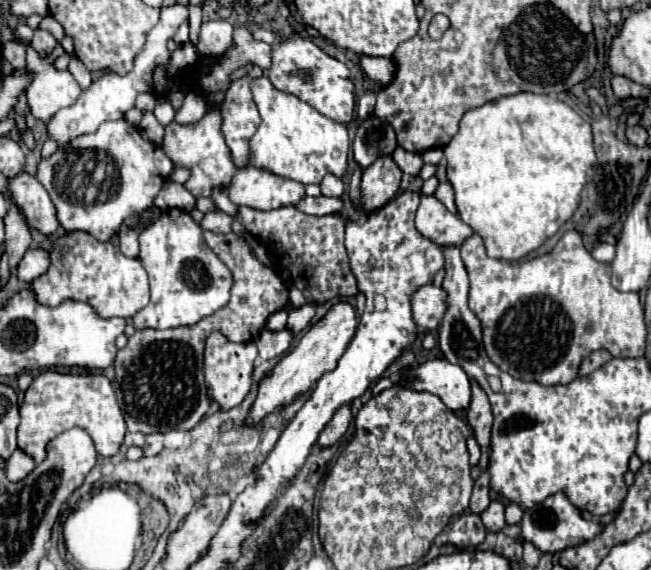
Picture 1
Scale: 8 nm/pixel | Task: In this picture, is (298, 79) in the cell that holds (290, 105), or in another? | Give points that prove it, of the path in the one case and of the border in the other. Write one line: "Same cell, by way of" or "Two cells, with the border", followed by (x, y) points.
Two cells, with the border (265, 74), (278, 90), (297, 96), (300, 100), (313, 106), (320, 114), (326, 115), (326, 118), (334, 119), (334, 122), (349, 126)

